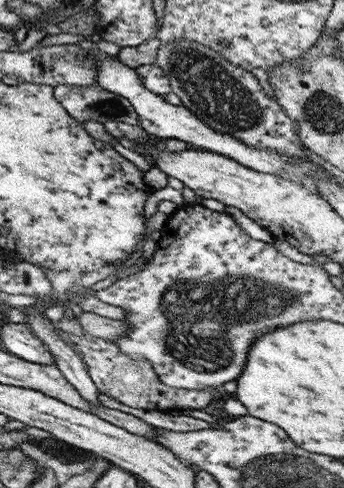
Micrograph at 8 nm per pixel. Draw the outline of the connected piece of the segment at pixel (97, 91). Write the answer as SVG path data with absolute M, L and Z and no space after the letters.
M57 85L53 91L54 99L82 126L86 121L103 124L122 122L134 131L140 126L141 120L132 104L125 97L105 90L102 86Z

